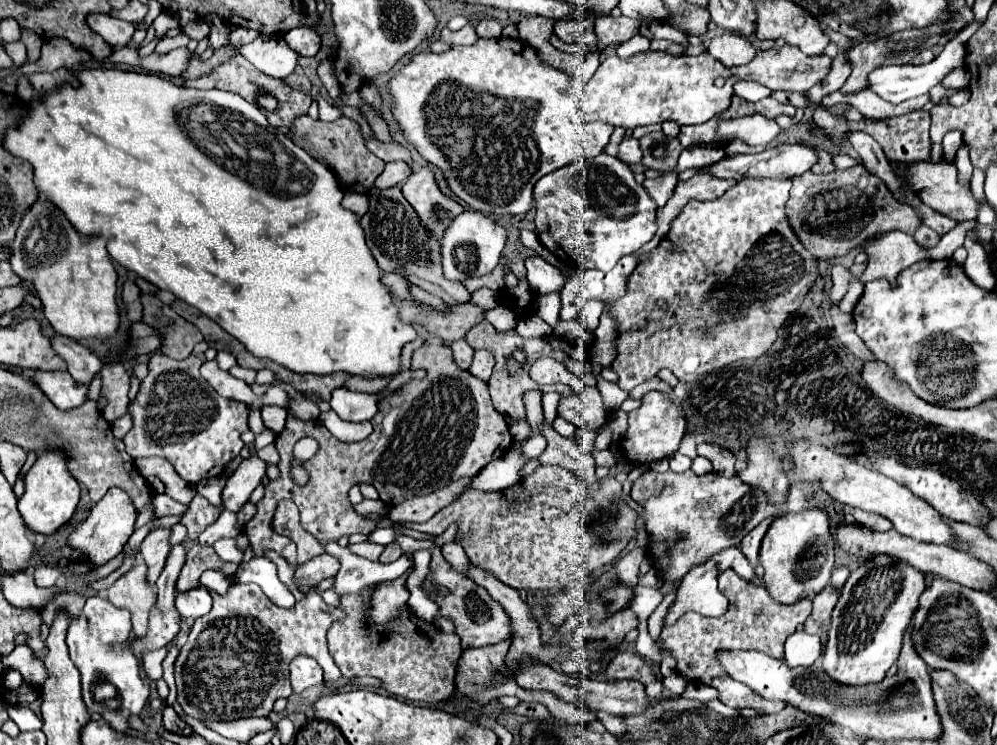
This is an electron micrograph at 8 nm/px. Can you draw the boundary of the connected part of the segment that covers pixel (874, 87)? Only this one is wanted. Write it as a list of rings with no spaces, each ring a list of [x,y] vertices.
[[[977,22],[969,24],[957,36],[948,41],[946,47],[944,47],[944,51],[932,63],[928,63],[928,65],[888,65],[888,67],[874,69],[868,75],[868,89],[874,91],[884,101],[890,101],[890,103],[902,103],[906,99],[912,99],[912,97],[918,97],[918,95],[928,93],[934,85],[938,85],[944,79],[944,75],[948,71],[952,71],[954,67],[962,67],[964,65],[964,57],[966,57],[964,44],[980,26],[981,24]]]

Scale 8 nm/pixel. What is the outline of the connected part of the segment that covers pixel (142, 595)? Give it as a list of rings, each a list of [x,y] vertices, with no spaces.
[[[146,565],[132,567],[128,573],[124,573],[112,587],[106,589],[106,597],[116,607],[124,607],[132,613],[132,625],[134,635],[138,639],[146,637],[148,631],[148,613],[150,607],[156,603],[156,593],[146,583]]]

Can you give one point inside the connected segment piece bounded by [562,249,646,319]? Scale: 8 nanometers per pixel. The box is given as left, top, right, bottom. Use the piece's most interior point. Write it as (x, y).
(610, 286)

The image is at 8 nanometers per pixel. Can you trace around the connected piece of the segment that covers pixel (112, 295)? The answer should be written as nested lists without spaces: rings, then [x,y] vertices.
[[[38,199],[28,213],[24,215],[16,239],[12,243],[12,257],[10,257],[14,273],[24,279],[32,281],[38,297],[44,305],[44,315],[58,331],[60,335],[66,335],[74,341],[96,337],[96,339],[106,339],[116,333],[118,329],[118,305],[116,305],[116,271],[110,261],[110,255],[106,251],[106,239],[104,237],[86,237],[78,233],[68,219],[46,199]]]

